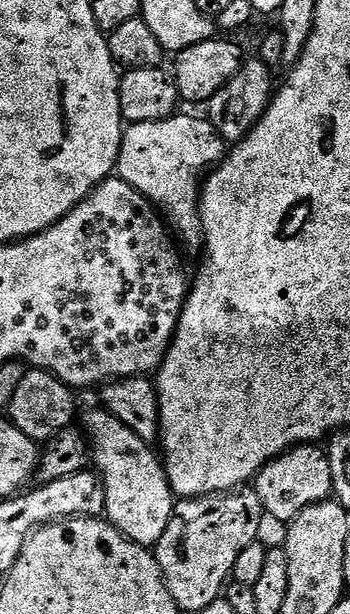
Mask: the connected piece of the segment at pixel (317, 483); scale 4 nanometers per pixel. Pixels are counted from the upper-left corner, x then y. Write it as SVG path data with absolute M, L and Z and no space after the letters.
M318 444L293 446L281 458L273 458L254 475L252 489L256 496L260 496L260 504L267 519L275 518L278 522L289 524L296 516L300 516L300 512L304 512L304 508L312 508L333 495L334 481L329 453Z

